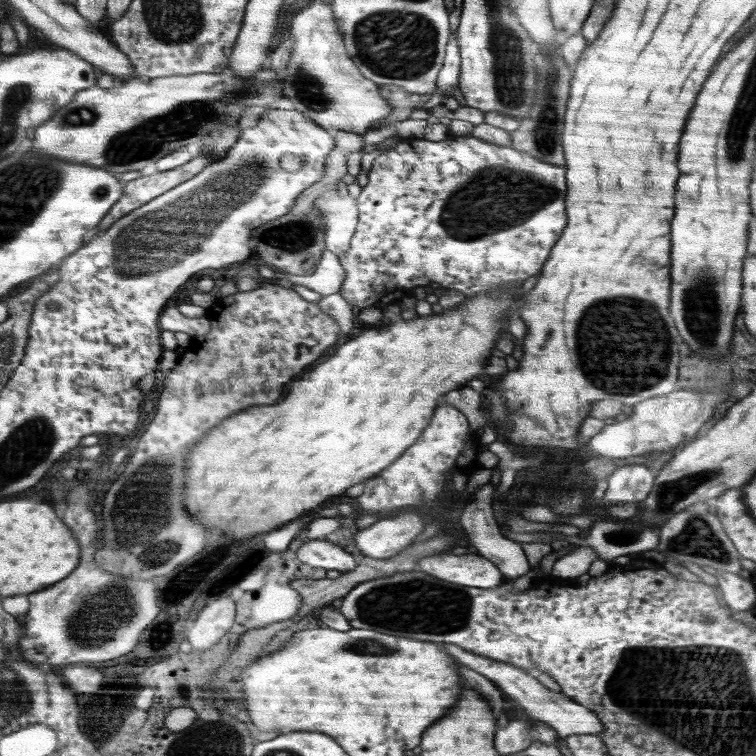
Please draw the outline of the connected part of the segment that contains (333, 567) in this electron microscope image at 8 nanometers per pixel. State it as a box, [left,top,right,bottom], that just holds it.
[296,539,358,574]

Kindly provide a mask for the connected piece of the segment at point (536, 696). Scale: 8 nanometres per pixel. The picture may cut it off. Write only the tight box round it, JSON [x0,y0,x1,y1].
[444,644,603,740]

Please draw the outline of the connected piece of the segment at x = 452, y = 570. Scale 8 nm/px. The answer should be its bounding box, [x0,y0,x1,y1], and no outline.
[416,554,502,588]

